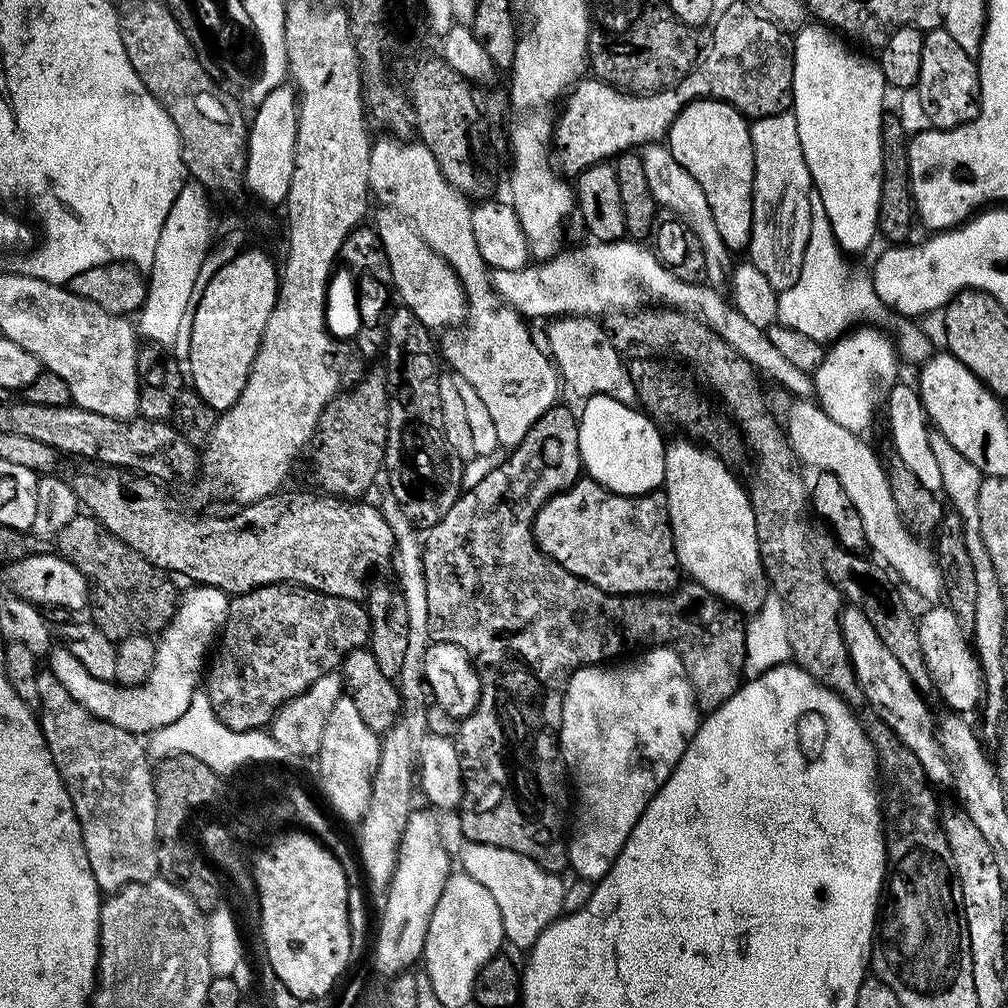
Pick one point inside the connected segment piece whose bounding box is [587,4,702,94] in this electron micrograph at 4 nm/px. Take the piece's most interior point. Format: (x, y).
(661, 51)

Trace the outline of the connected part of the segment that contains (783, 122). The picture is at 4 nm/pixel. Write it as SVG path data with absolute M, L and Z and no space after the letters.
M789 110L752 120L754 182L752 183L752 233L747 259L770 282L777 293L785 292L802 270L806 242L810 238L810 198L814 194L812 175L798 142L796 113Z

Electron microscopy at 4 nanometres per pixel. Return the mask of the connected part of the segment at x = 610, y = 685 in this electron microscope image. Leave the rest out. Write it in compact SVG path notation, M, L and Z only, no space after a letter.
M652 646L641 651L637 660L628 660L625 664L621 662L605 662L602 664L590 664L586 668L579 668L574 673L567 690L564 691L563 718L560 723L560 750L564 758L565 765L570 769L571 779L574 781L574 800L580 805L574 808L574 827L570 832L570 839L567 841L568 868L576 871L575 875L582 880L598 881L612 868L612 864L618 858L622 846L630 838L630 830L638 822L638 818L646 810L648 803L656 797L660 787L667 782L670 774L678 766L682 754L688 748L688 744L694 738L697 728L702 719L701 709L696 703L696 693L692 682L688 678L688 671L684 668L684 661L680 658L680 653L672 646Z

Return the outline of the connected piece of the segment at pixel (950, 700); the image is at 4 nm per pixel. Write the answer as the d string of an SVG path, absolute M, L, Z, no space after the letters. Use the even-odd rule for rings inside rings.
M928 606L924 617L919 617L920 637L922 638L922 652L926 658L926 666L932 675L935 691L949 704L949 709L955 713L968 714L971 708L979 709L984 699L984 675L980 672L980 663L976 660L976 653L969 637L962 632L958 620L947 606Z

